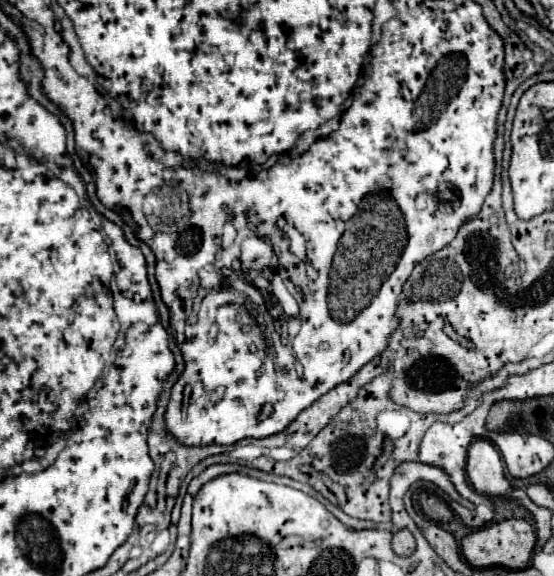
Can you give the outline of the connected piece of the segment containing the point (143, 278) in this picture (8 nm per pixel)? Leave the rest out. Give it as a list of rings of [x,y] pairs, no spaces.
[[[104,219],[102,231],[114,241],[114,251],[118,253],[118,259],[120,259],[120,265],[122,265],[122,271],[116,275],[118,289],[124,295],[130,295],[136,303],[150,301],[152,289],[150,289],[150,283],[148,283],[146,259],[144,259],[142,251],[126,241],[124,231],[116,223]]]

